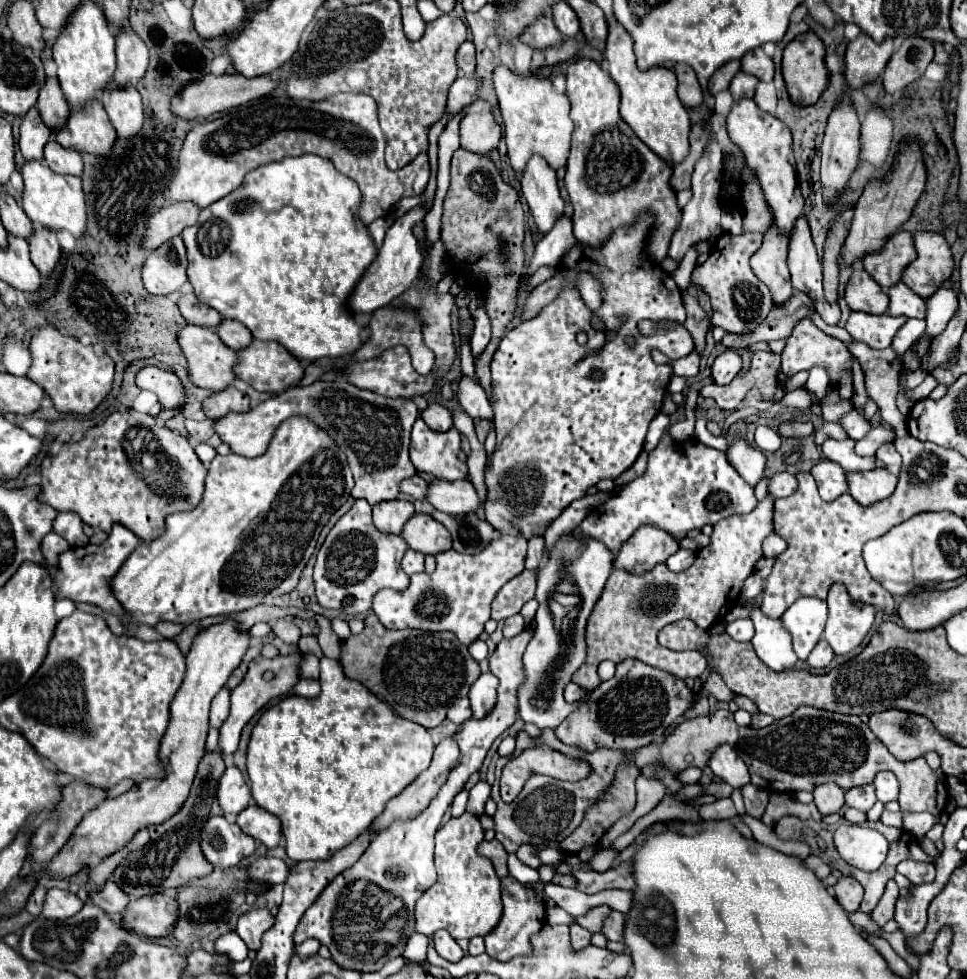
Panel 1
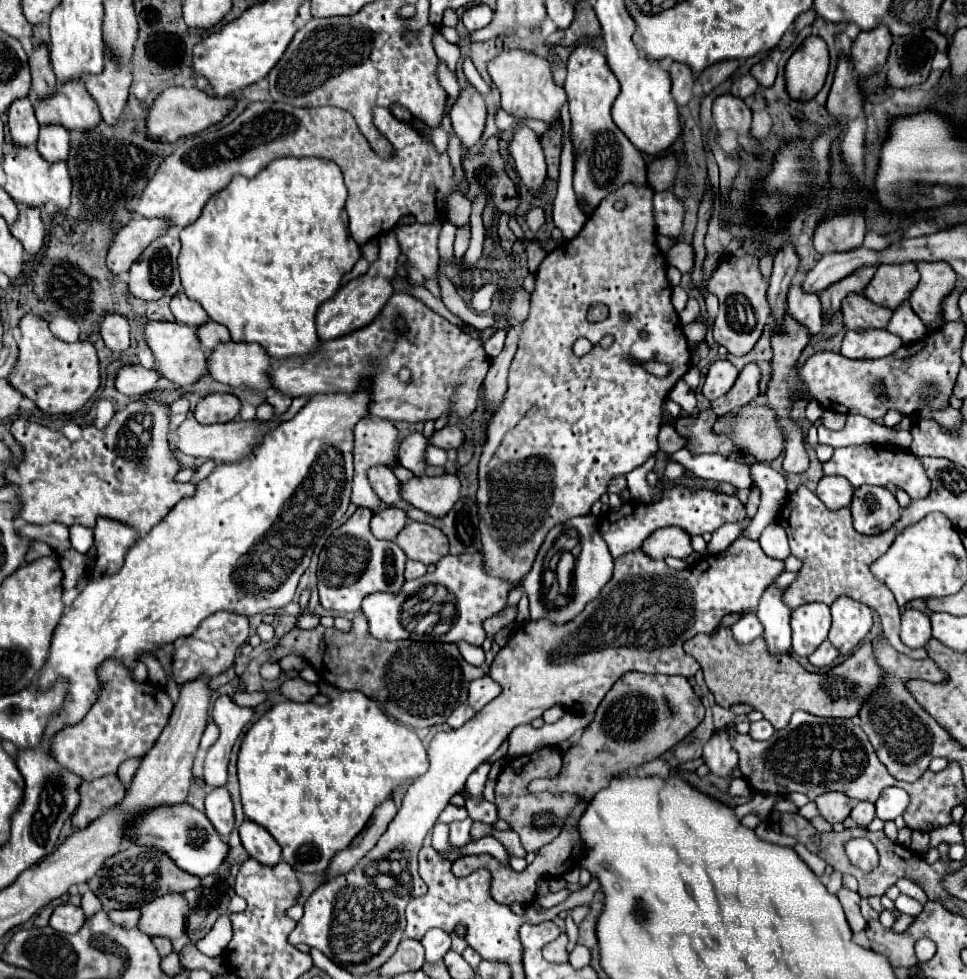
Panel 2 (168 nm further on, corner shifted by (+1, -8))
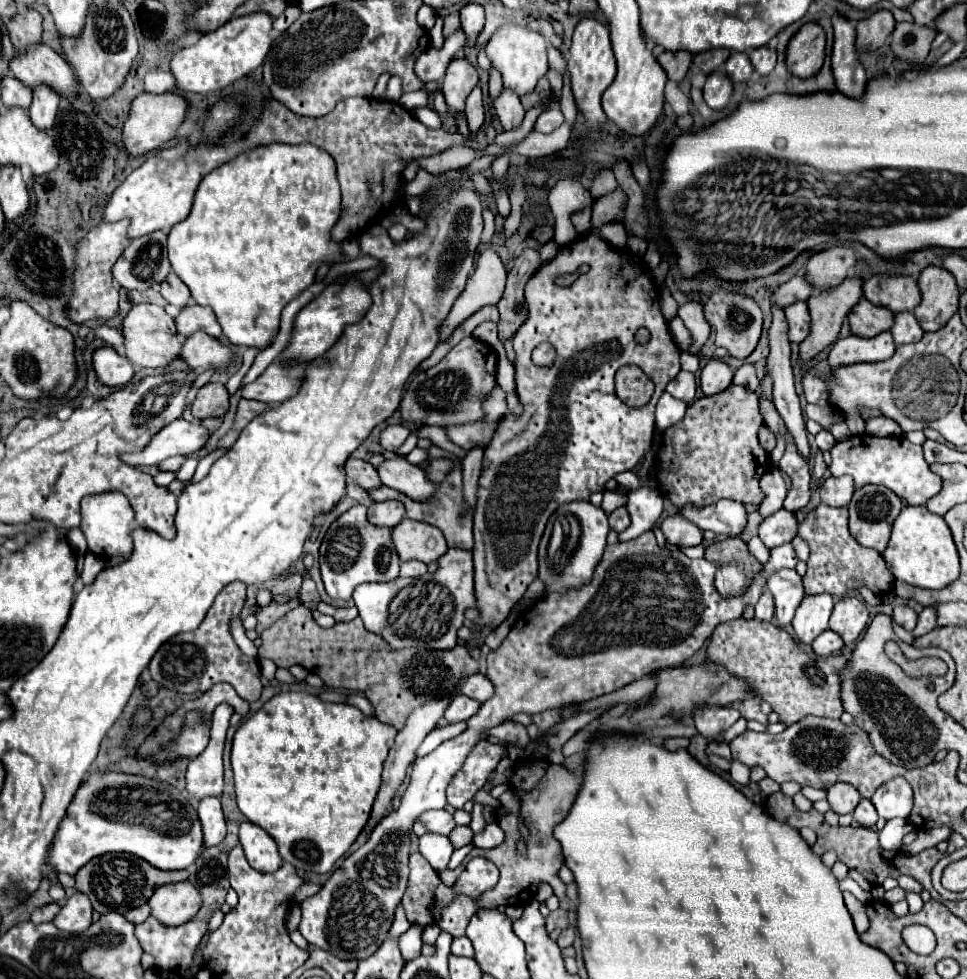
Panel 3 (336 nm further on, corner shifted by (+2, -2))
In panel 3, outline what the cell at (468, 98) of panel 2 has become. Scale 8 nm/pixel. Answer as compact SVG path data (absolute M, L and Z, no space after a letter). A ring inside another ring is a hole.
M453 59L447 67L441 89L449 109L457 113L465 113L465 101L477 83L479 83L479 75L475 67L467 59Z

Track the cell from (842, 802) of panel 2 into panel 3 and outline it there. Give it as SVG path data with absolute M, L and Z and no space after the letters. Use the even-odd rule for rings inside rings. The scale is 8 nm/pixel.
M835 783L827 789L827 801L831 805L831 811L835 811L837 815L845 815L853 813L857 803L861 801L861 795L849 783Z

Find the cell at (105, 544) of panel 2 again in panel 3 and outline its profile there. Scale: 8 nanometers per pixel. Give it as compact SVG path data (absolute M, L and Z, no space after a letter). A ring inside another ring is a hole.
M101 493L101 495L89 495L81 501L81 531L85 533L88 550L101 558L111 558L131 553L131 537L129 531L135 525L135 513L121 493Z

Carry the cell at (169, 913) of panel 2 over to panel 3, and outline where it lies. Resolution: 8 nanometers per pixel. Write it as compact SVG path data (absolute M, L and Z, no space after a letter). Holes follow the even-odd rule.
M189 881L161 885L149 899L149 907L157 921L175 927L193 919L201 907L201 895Z

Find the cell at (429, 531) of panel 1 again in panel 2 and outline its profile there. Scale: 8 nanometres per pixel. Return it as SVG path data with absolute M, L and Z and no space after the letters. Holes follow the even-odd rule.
M410 521L396 537L396 543L408 559L422 561L426 565L438 563L448 553L448 539L432 525Z

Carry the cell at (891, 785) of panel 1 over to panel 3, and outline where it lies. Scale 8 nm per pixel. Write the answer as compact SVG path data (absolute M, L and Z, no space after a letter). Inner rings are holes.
M895 777L875 791L871 803L875 805L879 817L883 819L909 817L913 807L911 785L903 777Z

